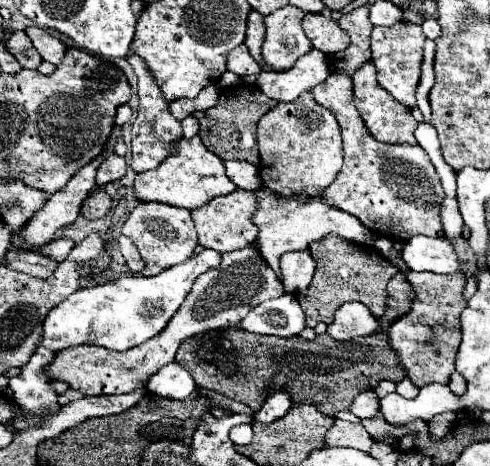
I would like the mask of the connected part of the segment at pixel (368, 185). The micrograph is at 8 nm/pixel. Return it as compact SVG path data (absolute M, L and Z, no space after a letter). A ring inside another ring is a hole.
M331 74L311 92L317 104L333 112L343 134L345 164L333 184L325 188L325 202L359 218L375 234L393 238L393 242L405 242L417 234L443 236L439 212L445 192L427 152L419 144L391 146L377 142L367 132L353 104L353 82L347 74Z

